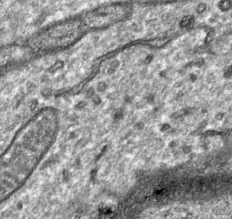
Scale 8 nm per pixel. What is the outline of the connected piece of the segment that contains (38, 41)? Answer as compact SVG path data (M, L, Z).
M79 18L58 23L30 38L26 45L35 52L47 52L66 48L77 41L89 29Z

